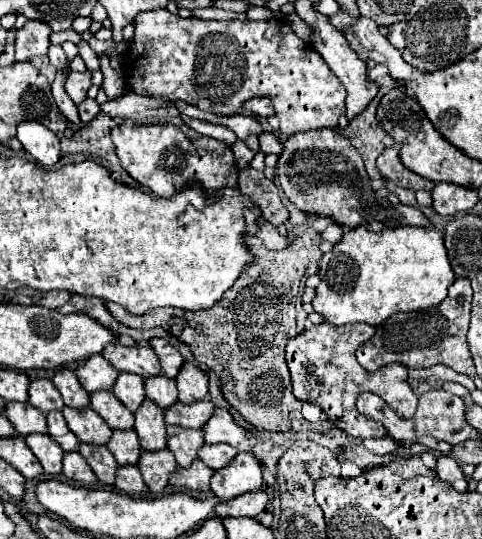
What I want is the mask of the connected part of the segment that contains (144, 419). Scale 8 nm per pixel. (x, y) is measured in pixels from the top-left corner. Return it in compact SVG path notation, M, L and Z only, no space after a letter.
M145 398L145 402L141 402L141 406L135 412L135 432L143 450L153 452L165 448L167 444L163 410L149 398Z

